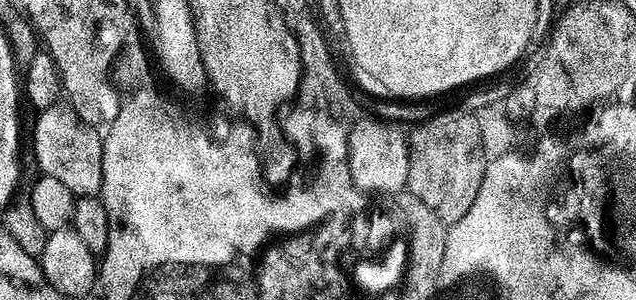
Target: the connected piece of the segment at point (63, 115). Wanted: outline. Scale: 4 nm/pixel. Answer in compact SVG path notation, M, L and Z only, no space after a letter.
M60 104L47 106L37 114L36 128L32 132L32 148L40 164L39 173L54 176L54 180L66 184L66 188L79 197L99 195L104 151L101 131L95 126L87 126L71 108Z

